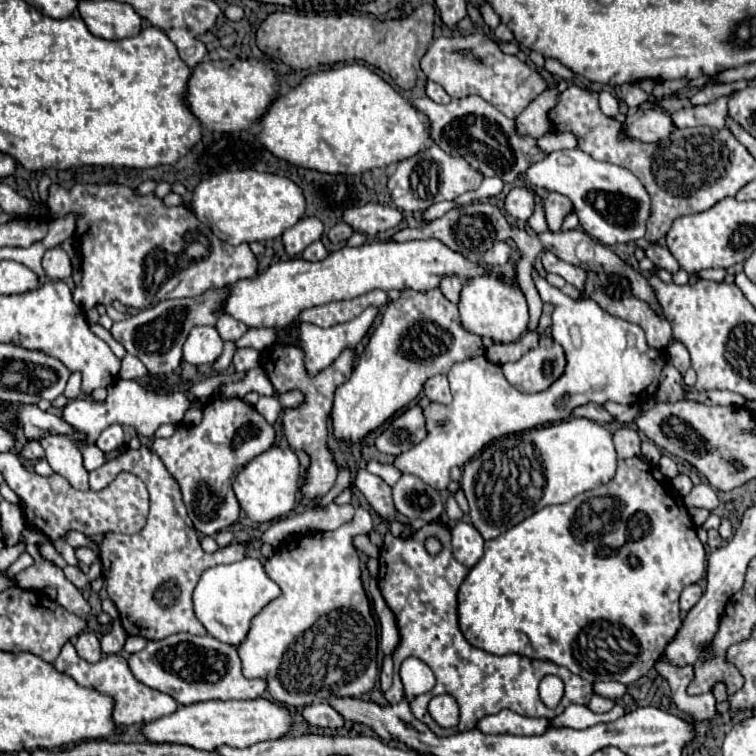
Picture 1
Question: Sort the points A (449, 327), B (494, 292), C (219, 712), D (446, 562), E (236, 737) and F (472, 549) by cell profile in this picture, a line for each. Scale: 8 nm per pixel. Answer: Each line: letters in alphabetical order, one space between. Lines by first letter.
A
B
C E
D
F

